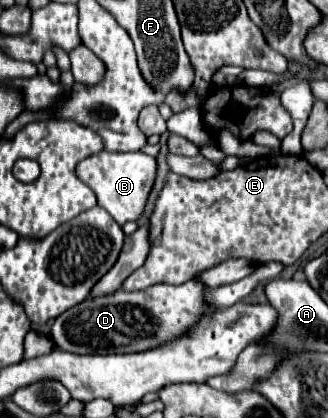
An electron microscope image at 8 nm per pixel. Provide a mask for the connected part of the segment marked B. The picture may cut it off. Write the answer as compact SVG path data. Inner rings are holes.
M100 152L96 156L90 156L82 160L76 168L76 174L88 184L96 198L98 206L106 208L112 218L122 226L126 222L138 220L144 214L148 196L152 192L154 180L156 180L156 158L148 156L144 152Z

